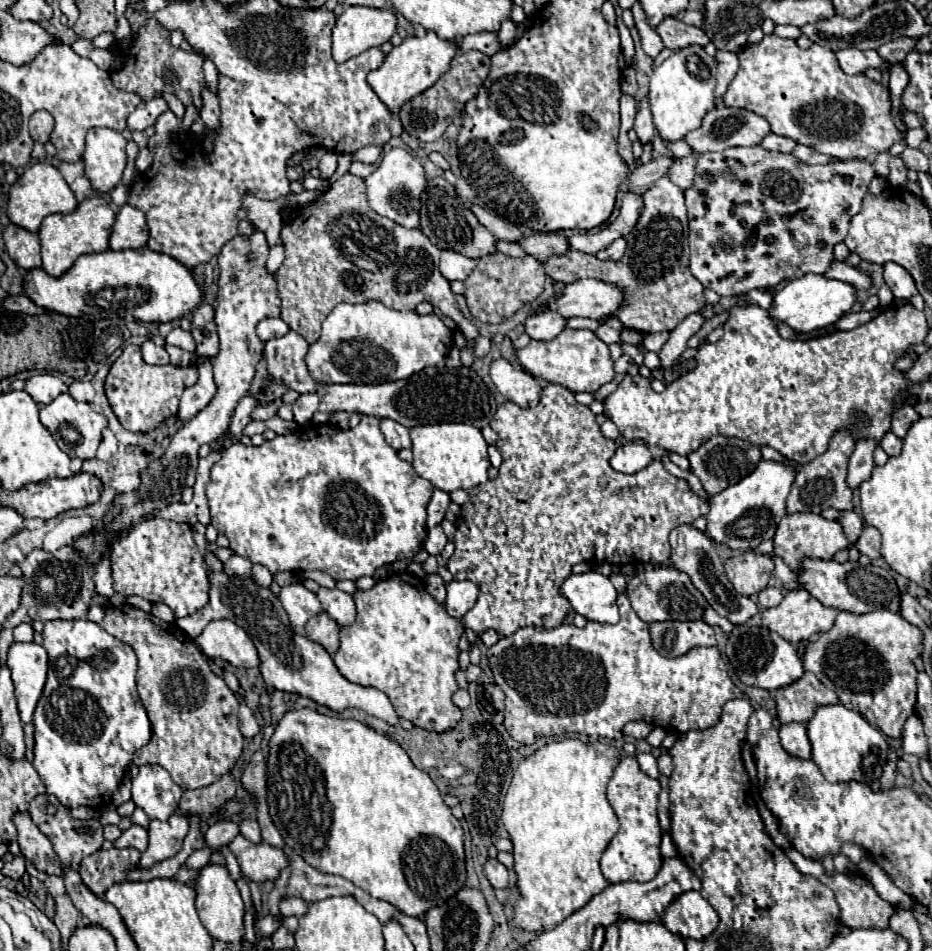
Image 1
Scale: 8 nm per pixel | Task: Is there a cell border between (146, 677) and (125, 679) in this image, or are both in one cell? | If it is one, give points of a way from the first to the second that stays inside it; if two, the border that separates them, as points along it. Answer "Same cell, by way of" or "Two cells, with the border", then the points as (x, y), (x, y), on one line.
Two cells, with the border (100, 624), (111, 636), (131, 646), (138, 658), (136, 687), (140, 701), (143, 703), (151, 723), (151, 739), (144, 748), (135, 752), (132, 759)

